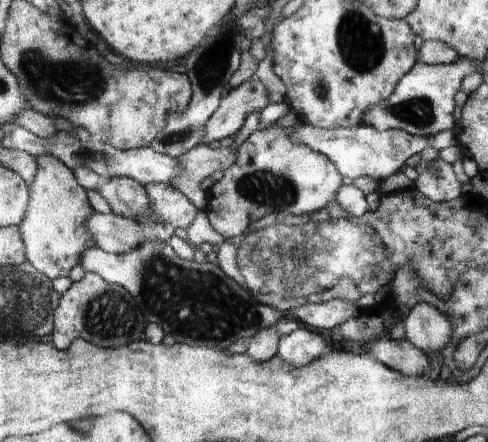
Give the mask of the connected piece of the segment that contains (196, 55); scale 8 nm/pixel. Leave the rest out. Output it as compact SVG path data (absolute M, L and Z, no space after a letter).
M237 16L223 20L216 31L212 31L202 40L198 50L186 58L186 68L188 68L186 75L191 79L194 97L186 110L176 111L168 116L167 126L159 132L154 142L151 143L151 147L156 152L177 159L186 151L203 142L206 135L206 123L218 108L220 99L231 89L231 87L225 89L225 86L230 86L230 77L238 70L241 63L240 43L245 36L241 33L239 20L240 18Z

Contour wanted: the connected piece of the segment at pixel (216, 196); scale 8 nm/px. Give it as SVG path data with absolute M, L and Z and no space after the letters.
M270 125L263 130L255 130L237 148L236 160L226 170L224 176L216 181L211 191L207 193L208 206L206 216L212 228L225 239L237 237L248 228L250 222L258 220L271 212L286 212L290 214L312 214L322 210L328 202L336 198L338 188L342 186L339 169L335 163L328 160L324 153L316 152L307 144L292 140L290 127Z

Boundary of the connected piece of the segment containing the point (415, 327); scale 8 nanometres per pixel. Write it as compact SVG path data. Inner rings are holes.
M418 303L405 320L406 336L422 352L440 354L454 334L451 317L428 303Z

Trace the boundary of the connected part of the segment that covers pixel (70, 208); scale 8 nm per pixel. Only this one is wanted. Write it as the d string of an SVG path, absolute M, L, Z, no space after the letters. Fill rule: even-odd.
M52 153L38 155L36 160L37 173L34 182L30 185L30 203L28 203L27 214L24 215L23 222L18 226L22 233L23 243L26 245L27 260L46 276L52 278L69 276L72 268L80 264L83 252L87 248L96 246L95 239L86 228L86 222L94 210L88 203L86 189L63 160L57 159Z

